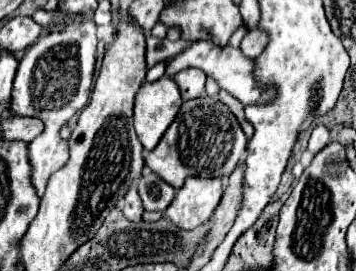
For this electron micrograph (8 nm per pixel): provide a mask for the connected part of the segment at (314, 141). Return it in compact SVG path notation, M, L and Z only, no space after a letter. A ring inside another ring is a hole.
M318 123L318 125L314 127L314 131L312 131L312 135L310 135L308 151L314 155L314 153L318 153L328 141L330 141L330 133L328 133L328 129L326 129L322 123Z

